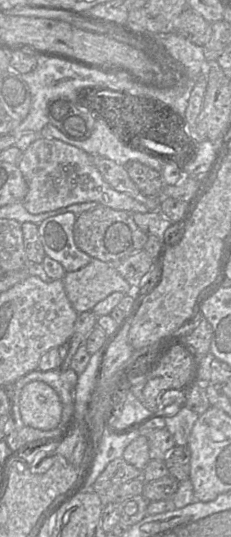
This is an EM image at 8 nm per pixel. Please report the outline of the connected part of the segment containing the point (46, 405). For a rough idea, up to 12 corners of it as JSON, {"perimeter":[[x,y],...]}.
{"perimeter":[[31,381],[20,394],[21,421],[40,430],[61,422],[57,392]]}

